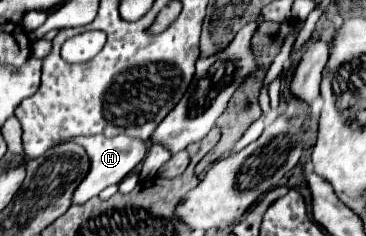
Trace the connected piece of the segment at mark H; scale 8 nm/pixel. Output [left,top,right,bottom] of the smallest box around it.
[65,134,146,206]

